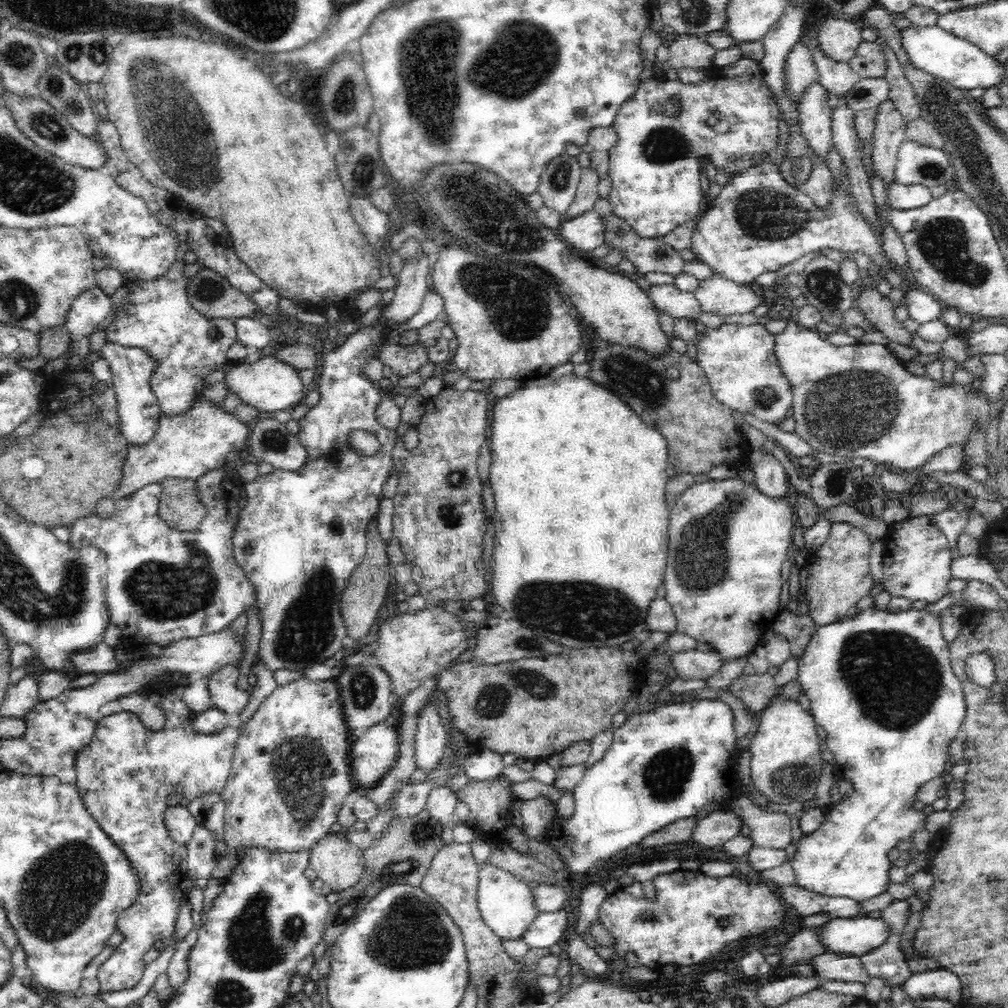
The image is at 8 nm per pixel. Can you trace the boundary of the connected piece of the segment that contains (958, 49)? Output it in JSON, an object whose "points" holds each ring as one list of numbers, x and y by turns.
{"points":[[912,25,909,28,900,30,900,42,902,48,908,54,912,66,949,82,956,88,965,91,972,88,988,88,996,86,1005,80,1007,66,996,62,996,58,984,54,980,48,971,42,954,36,951,32,942,30,939,26,919,27]]}

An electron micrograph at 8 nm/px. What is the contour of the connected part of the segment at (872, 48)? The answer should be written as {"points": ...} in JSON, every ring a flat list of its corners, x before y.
{"points":[[862,41,848,63,860,79,882,78,886,70,883,50,876,41]]}

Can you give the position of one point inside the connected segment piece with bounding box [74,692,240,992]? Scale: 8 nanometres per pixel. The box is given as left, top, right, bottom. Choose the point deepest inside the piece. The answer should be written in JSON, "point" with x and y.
{"point":[125,775]}

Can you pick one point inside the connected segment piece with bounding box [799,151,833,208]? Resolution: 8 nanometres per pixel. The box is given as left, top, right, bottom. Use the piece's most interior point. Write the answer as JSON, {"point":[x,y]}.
{"point":[819,184]}

